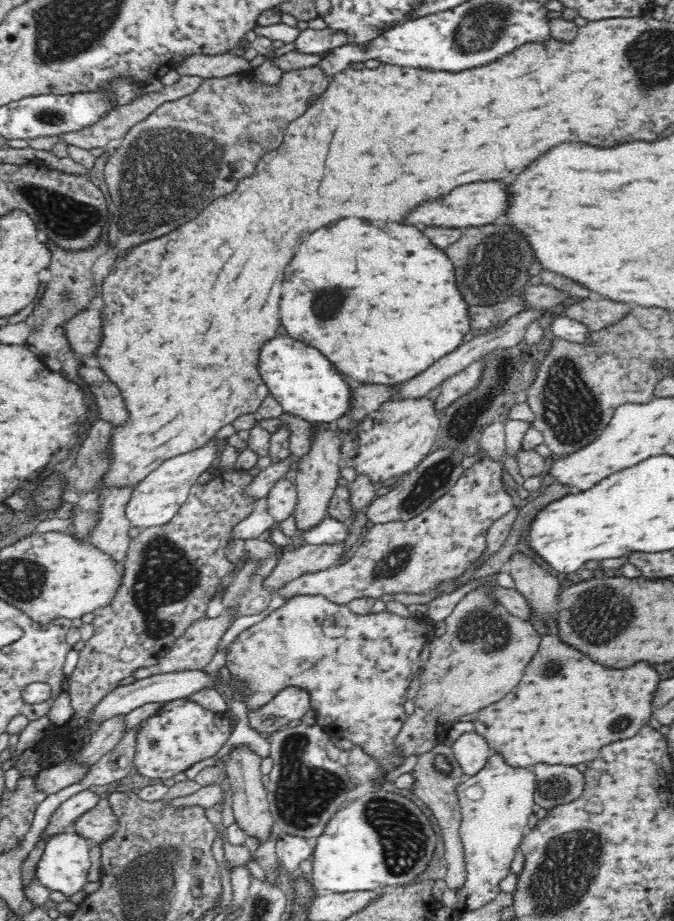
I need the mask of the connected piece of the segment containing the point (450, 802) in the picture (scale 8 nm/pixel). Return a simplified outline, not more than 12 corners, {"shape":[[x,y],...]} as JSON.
{"shape":[[444,744],[421,754],[409,792],[432,810],[446,850],[444,879],[464,888],[457,786],[466,774]]}

